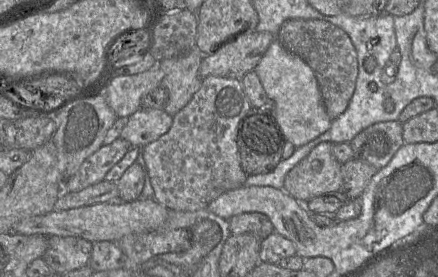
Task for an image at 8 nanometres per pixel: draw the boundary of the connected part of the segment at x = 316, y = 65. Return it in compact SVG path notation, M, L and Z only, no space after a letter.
M288 19L282 23L276 40L287 51L299 56L313 70L330 119L334 120L340 116L353 96L358 76L357 52L349 35L328 21Z

